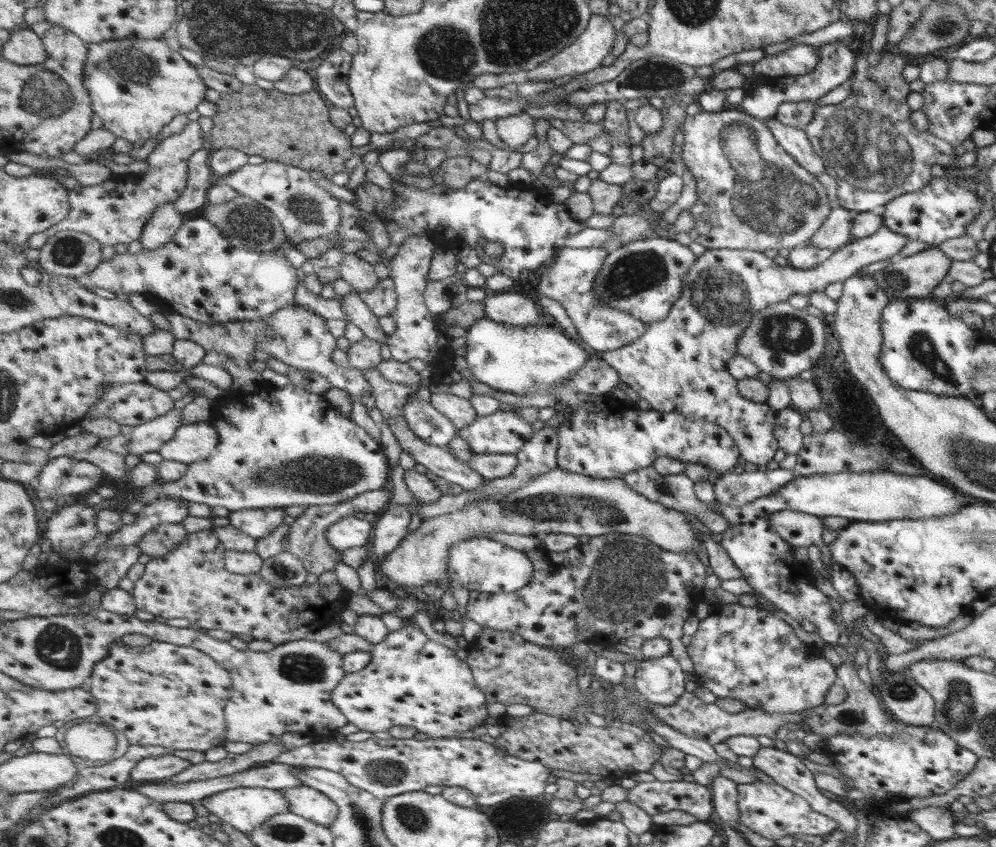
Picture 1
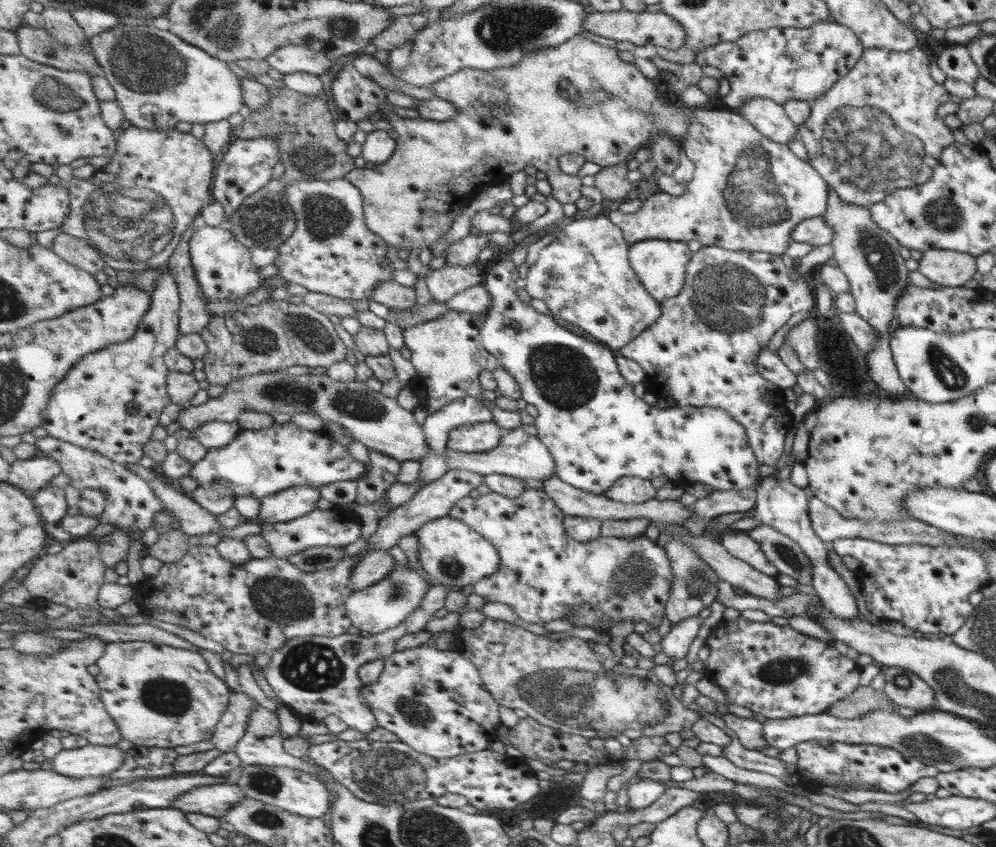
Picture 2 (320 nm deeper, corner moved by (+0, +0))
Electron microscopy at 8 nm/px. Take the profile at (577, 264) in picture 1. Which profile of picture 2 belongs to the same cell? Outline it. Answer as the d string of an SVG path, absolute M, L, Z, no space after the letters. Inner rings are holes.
M603 215L562 223L557 238L539 251L538 259L529 268L525 292L543 300L553 315L581 327L610 349L620 350L642 337L662 315L662 305L645 288L633 268L630 247L621 228Z

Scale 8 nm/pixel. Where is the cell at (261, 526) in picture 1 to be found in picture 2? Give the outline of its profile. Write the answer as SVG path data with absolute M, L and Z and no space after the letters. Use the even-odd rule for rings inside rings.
M297 486L261 499L261 518L264 523L282 523L308 515L317 509L321 500L319 489Z

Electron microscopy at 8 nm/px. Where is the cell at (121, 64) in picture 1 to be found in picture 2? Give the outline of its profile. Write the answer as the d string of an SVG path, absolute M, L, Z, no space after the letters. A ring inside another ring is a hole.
M121 24L101 35L90 37L89 44L99 61L101 72L116 93L116 100L131 126L146 129L171 130L179 122L212 123L227 120L246 104L241 88L241 79L211 52L189 44L169 30L159 30L150 24L130 26Z

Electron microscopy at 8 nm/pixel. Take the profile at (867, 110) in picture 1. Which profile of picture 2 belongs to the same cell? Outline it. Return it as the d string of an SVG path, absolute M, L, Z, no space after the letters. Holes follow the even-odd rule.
M916 46L907 52L893 52L880 48L862 47L861 56L857 59L853 68L850 68L849 72L846 72L845 77L839 78L827 93L810 101L810 113L808 117L803 124L796 125L797 138L805 147L806 161L826 182L827 186L829 186L829 191L833 191L841 200L849 204L863 206L863 208L867 209L870 204L883 200L884 196L887 196L895 190L899 191L915 187L929 180L938 156L941 154L941 149L949 146L954 140L951 135L951 130L945 126L941 118L935 115L937 106L943 104L943 102L947 102L950 95L947 94L942 84L935 84L929 78L928 66L929 60L927 54Z

